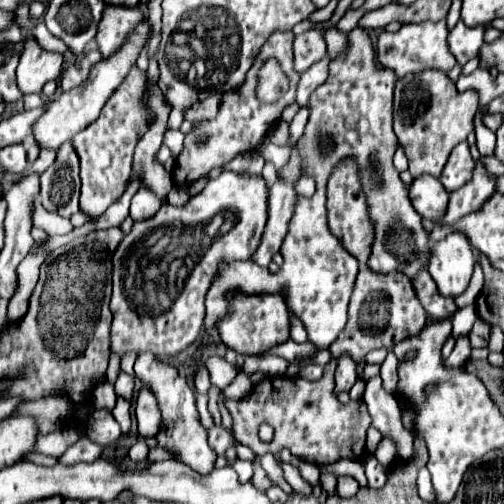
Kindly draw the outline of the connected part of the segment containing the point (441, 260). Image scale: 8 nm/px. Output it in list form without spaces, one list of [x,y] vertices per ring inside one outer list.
[[[449,234],[431,248],[429,274],[443,296],[459,296],[473,274],[477,256],[465,234]]]

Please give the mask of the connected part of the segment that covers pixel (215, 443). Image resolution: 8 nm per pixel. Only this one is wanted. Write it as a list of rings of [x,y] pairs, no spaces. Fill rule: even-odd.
[[[213,426],[209,430],[209,446],[213,450],[217,450],[217,454],[225,454],[225,450],[233,446],[233,442],[235,440],[233,440],[233,432],[231,430],[227,430],[223,426]]]

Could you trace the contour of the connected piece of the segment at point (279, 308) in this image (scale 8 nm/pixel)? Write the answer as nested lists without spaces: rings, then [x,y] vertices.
[[[231,294],[231,310],[227,310],[227,318],[219,320],[215,328],[227,348],[259,356],[289,338],[289,312],[281,294]]]

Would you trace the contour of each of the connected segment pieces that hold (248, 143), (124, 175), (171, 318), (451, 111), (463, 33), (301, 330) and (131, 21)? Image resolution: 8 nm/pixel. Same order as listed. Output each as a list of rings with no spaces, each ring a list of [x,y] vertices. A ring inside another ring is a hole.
[[[275,32],[267,42],[265,46],[261,48],[259,56],[255,58],[255,64],[251,66],[251,70],[247,72],[247,80],[241,88],[233,90],[233,92],[227,92],[223,96],[223,106],[219,110],[219,116],[215,120],[205,120],[205,122],[199,122],[197,130],[193,130],[191,134],[185,136],[185,148],[183,152],[179,154],[177,158],[177,166],[175,172],[173,172],[173,180],[177,186],[189,186],[193,184],[195,180],[199,180],[203,174],[211,172],[213,168],[223,168],[227,162],[231,162],[237,154],[243,154],[247,150],[253,150],[265,136],[267,132],[271,130],[271,126],[279,120],[283,108],[287,104],[293,104],[295,102],[295,88],[297,88],[297,80],[299,80],[299,74],[291,68],[291,62],[293,62],[293,32],[287,32],[287,34],[281,34],[281,32]],[[269,58],[275,58],[277,62],[289,62],[289,90],[287,94],[283,94],[277,102],[261,102],[257,98],[257,84],[259,84],[259,70],[261,66],[269,60]],[[201,134],[209,134],[209,138],[199,144],[199,136]]]
[[[131,66],[127,78],[119,84],[115,94],[103,106],[99,118],[91,122],[85,130],[73,136],[73,146],[81,160],[81,212],[85,212],[91,222],[95,222],[113,202],[117,202],[127,190],[135,146],[143,134],[151,128],[153,120],[143,104],[143,92],[147,84],[147,74],[137,66]]]
[[[221,172],[203,188],[203,192],[193,196],[185,208],[165,204],[153,218],[135,222],[133,230],[123,238],[113,254],[111,350],[117,354],[127,350],[177,354],[191,346],[203,326],[205,294],[215,276],[217,264],[223,258],[227,262],[251,260],[251,254],[255,254],[255,246],[259,246],[267,226],[267,198],[269,186],[265,184],[265,178]]]
[[[423,70],[423,74],[407,74],[397,78],[393,130],[409,160],[411,176],[431,174],[439,178],[453,146],[467,140],[467,136],[475,130],[477,112],[479,96],[475,90],[459,92],[455,82],[441,70]]]
[[[457,22],[455,28],[449,30],[449,50],[451,54],[457,58],[459,64],[465,64],[467,60],[475,58],[481,50],[481,46],[485,44],[485,24],[483,26],[467,26],[465,22]]]
[[[290,312],[290,338],[297,343],[304,343],[308,340],[307,332],[303,323]]]
[[[107,6],[103,10],[103,18],[97,30],[97,46],[105,58],[115,54],[119,46],[127,40],[127,34],[135,32],[139,24],[143,24],[145,14],[139,8],[125,8],[125,6]]]

